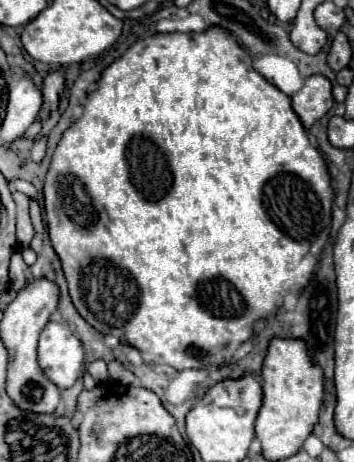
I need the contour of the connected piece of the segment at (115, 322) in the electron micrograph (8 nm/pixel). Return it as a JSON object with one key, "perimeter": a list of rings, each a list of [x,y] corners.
{"perimeter":[[[210,26],[206,32],[202,34],[190,34],[190,32],[166,32],[166,34],[154,34],[148,36],[144,40],[134,42],[118,60],[114,60],[100,76],[98,80],[98,88],[92,90],[86,98],[84,104],[84,114],[62,134],[54,154],[52,154],[52,162],[50,162],[50,170],[46,174],[44,180],[44,210],[46,210],[46,224],[48,224],[48,234],[50,234],[50,242],[54,252],[58,254],[60,262],[62,262],[62,270],[68,282],[68,292],[72,298],[74,308],[78,310],[78,314],[92,324],[98,332],[102,334],[112,334],[116,336],[122,344],[136,348],[144,362],[156,362],[156,364],[168,364],[176,370],[186,370],[186,368],[204,368],[204,366],[222,366],[226,364],[234,350],[252,338],[252,322],[256,320],[264,320],[276,306],[282,306],[284,296],[292,290],[292,292],[302,292],[308,284],[308,280],[312,278],[312,270],[314,270],[314,262],[310,258],[306,258],[306,254],[310,252],[310,244],[312,240],[322,234],[326,228],[330,228],[330,220],[332,220],[332,204],[334,204],[334,192],[330,186],[330,174],[326,170],[326,162],[322,158],[322,154],[312,148],[308,134],[300,122],[300,118],[294,114],[292,106],[290,106],[290,98],[280,92],[274,84],[270,84],[254,66],[252,66],[252,56],[240,46],[240,42],[226,32],[222,26]]]}

